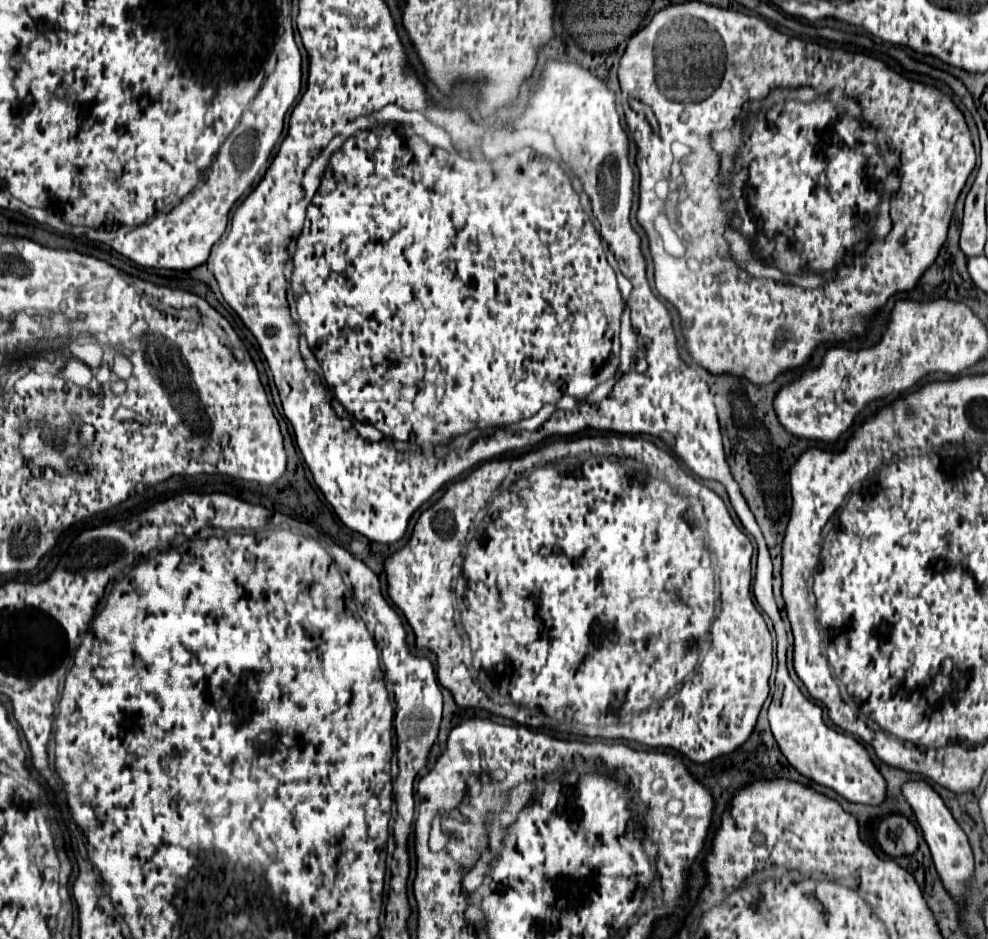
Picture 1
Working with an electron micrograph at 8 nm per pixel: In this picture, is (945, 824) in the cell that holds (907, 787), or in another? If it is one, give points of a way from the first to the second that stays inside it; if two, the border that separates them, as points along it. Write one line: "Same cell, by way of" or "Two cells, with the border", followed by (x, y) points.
Same cell, by way of (940, 829)

